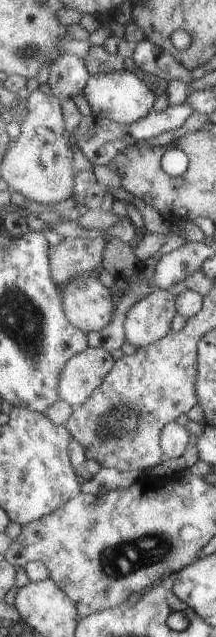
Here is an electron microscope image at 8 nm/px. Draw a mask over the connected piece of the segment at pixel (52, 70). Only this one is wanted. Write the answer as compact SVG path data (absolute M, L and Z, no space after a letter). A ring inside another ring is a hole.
M71 52L61 53L49 67L48 85L60 100L83 95L91 77L85 58Z

